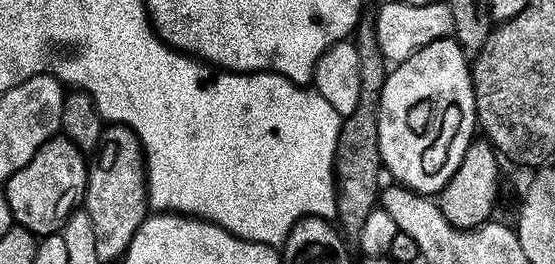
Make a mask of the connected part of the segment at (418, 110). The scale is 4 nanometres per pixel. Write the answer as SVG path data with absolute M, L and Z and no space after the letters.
M453 37L447 39L436 39L426 45L423 50L416 51L407 60L396 64L390 72L386 74L383 85L383 93L380 94L379 107L379 147L382 166L396 178L398 184L408 187L410 190L416 191L426 197L436 196L446 185L449 178L455 173L455 169L459 169L459 165L463 161L463 153L467 153L469 144L475 138L475 132L478 130L477 110L475 109L475 93L473 92L473 73L471 70L470 60L457 40Z

